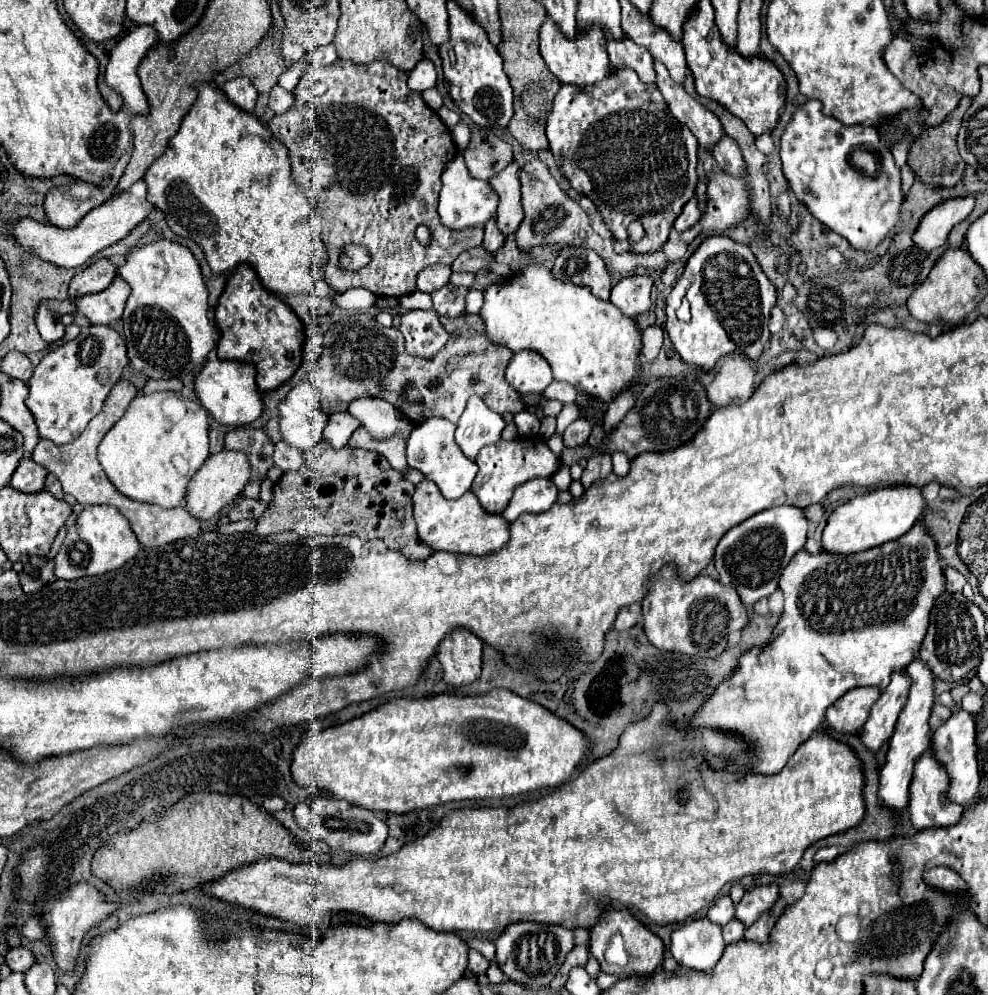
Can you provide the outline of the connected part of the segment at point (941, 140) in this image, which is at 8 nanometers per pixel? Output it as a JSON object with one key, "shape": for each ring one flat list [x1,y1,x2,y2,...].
{"shape":[[962,98,960,106,948,114,948,118,940,124,940,128,932,128,930,132,922,132,922,136,918,140,914,140,914,144,910,146,908,152,908,166,912,168,914,176,924,182,924,184,934,184,934,186,942,186,942,188,952,188,962,180,966,162,962,160,962,156,958,154,956,148,956,136,962,124,962,116,964,112,970,108,972,98]]}

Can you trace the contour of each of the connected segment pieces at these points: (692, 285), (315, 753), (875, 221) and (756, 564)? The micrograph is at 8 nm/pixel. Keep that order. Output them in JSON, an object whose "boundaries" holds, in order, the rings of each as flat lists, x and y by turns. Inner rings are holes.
{"boundaries":[[[710,236,688,258,680,280,674,284,672,292,666,298,666,330,670,334,670,340,676,352,682,356,682,360,686,364,700,366,704,370,714,368,720,356,726,356,732,352,744,354,750,360,758,360,766,342,770,340,768,320,770,320,770,310,774,304,776,304,776,288,762,272,762,266,758,264,750,246,738,244,728,236],[682,298,690,302,690,308,692,308,690,322,680,322,676,318,676,308,680,306]],[[494,688,470,696,394,698,344,724,316,732,308,730,292,752,290,772,294,784,305,788,309,795,314,790,325,790,333,798,366,810,404,814,454,800,512,798,538,788,560,786,572,778,590,748,588,738,566,720,506,688]],[[806,100,796,108,792,120,780,138,780,160,784,176,800,202,832,232,844,236,858,250,872,250,894,228,904,202,900,190,900,170,894,164,892,152,882,144,878,128,868,124,846,126,832,116,822,114,818,100]],[[774,506,746,518,742,524,730,528,714,550,714,566,720,582,736,588,742,602,748,606,764,596,770,596,778,586,782,568,786,568,794,552,802,550,806,544,806,532,808,520,804,510,796,506]]]}

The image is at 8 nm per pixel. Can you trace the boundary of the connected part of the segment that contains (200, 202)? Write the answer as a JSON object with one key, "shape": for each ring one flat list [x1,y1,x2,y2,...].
{"shape":[[200,82,200,84,194,84,194,88,198,90,196,104,190,106,190,110,186,112,186,116,184,116,184,120,182,120,182,126,178,128,176,136,170,138,170,142,168,142,164,154,158,156,158,158,150,164,150,168,146,170,146,174,144,174,144,178,142,178,142,180,146,182,146,196,148,196,150,204,154,204,156,208,160,208,160,210,166,214,166,222,168,222,168,226,172,228,174,234,184,236,184,238,192,238,192,240,204,250,204,256,206,256,206,260,208,260,212,272,216,272,216,274,228,274,228,272,232,272,238,264,246,262,246,264,250,264,250,266,256,270,256,274,260,276,262,284,264,284,270,292,278,294,280,298,284,298,284,296,288,296,288,294,306,294,306,292,312,292,312,294,316,294,316,296,320,296,320,298,330,298,330,296,334,294,334,290,324,282,324,274,322,274,322,264,326,262,326,250,324,250,324,246,316,240,316,230,314,230,314,226,310,224,312,208,310,208,308,200,304,198,302,188,300,188,300,186,294,182,294,178,292,178,292,164,290,164,290,158,288,158,288,152,286,152,284,144,282,144,278,138,270,136,268,126,262,124,254,114,250,114,250,112,238,108,236,104,232,104,232,102,228,100,228,96,220,90,220,86,216,86,214,82]]}

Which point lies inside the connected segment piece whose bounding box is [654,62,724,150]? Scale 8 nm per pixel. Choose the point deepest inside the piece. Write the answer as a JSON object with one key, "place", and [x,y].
{"place":[706,127]}

